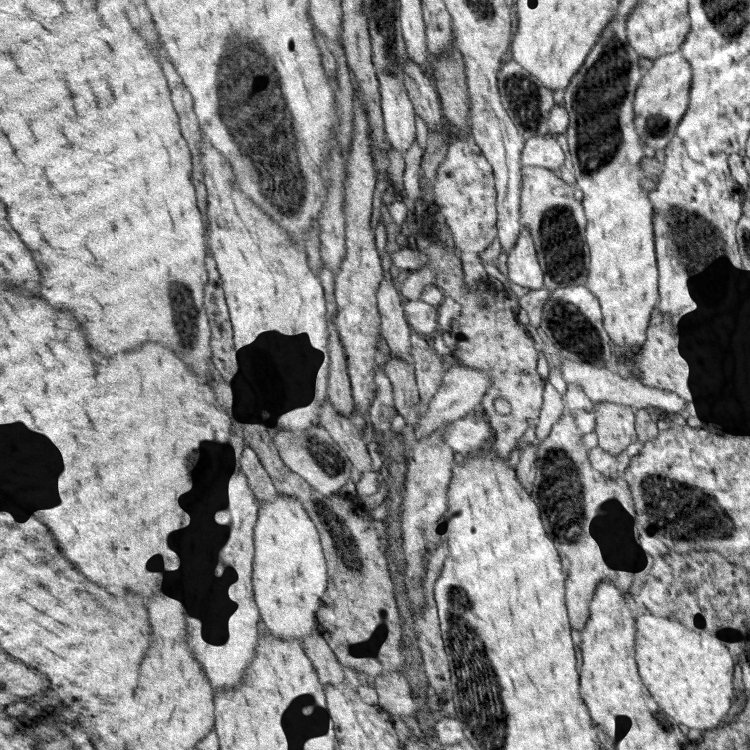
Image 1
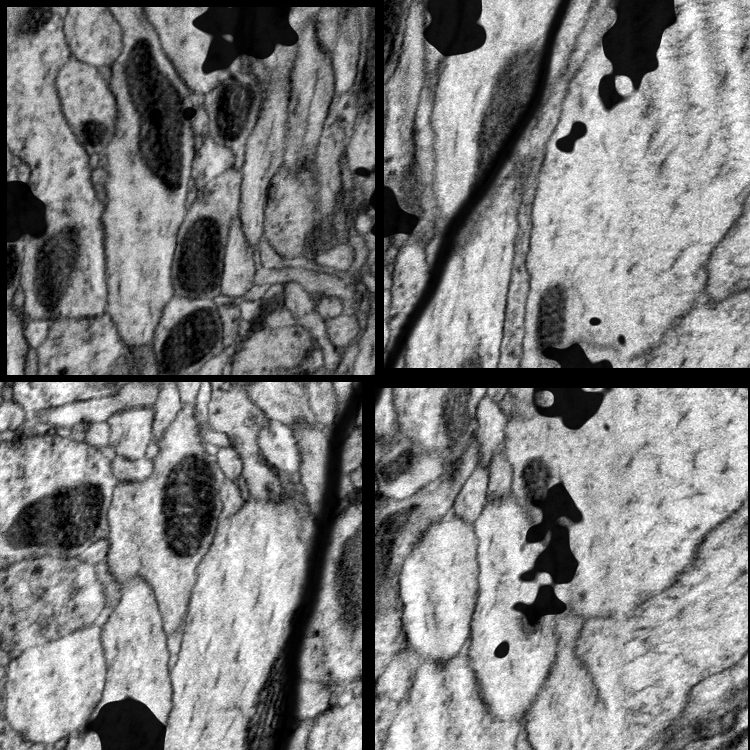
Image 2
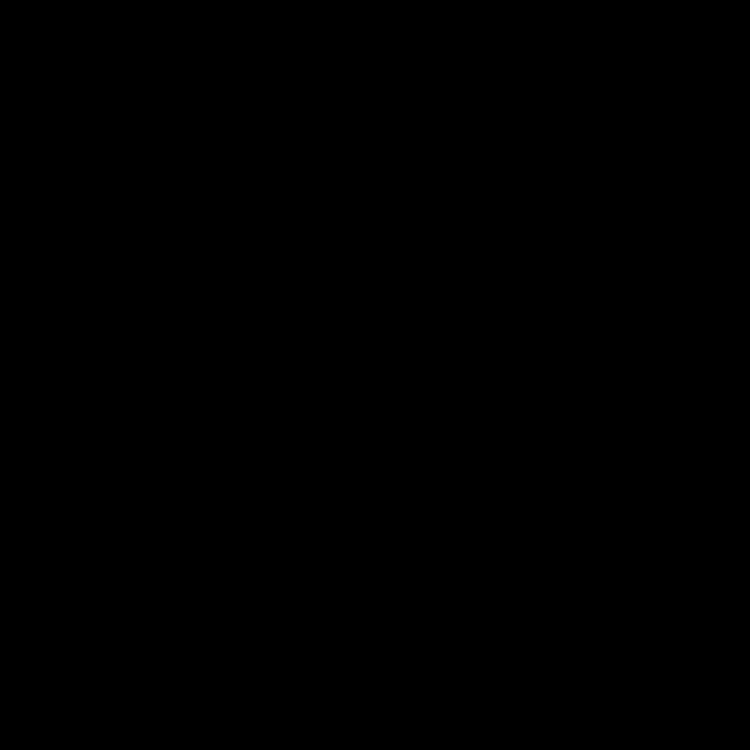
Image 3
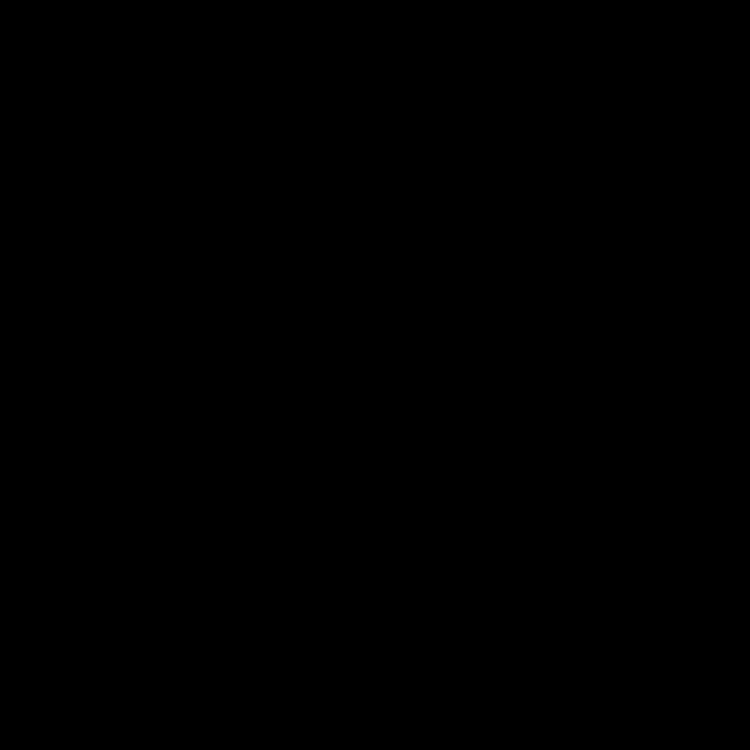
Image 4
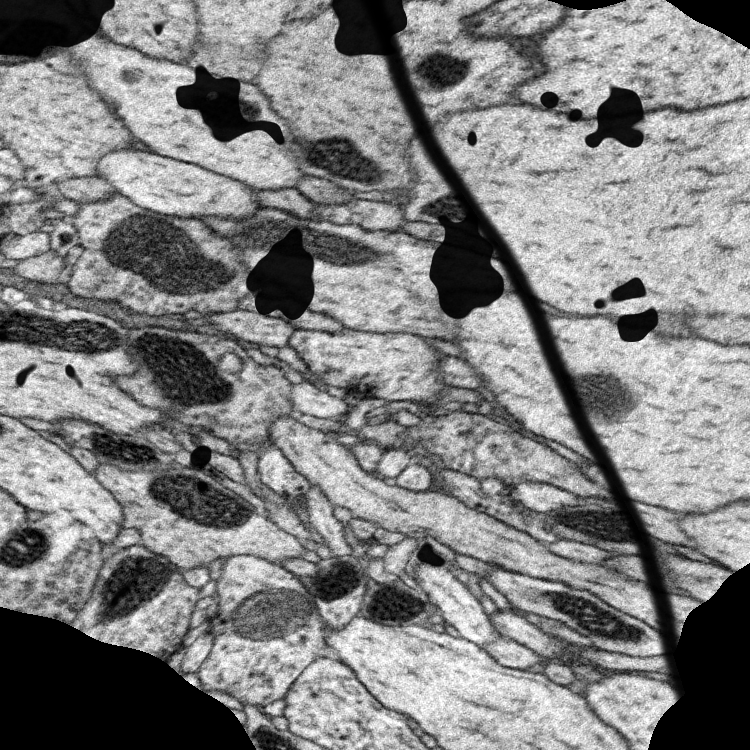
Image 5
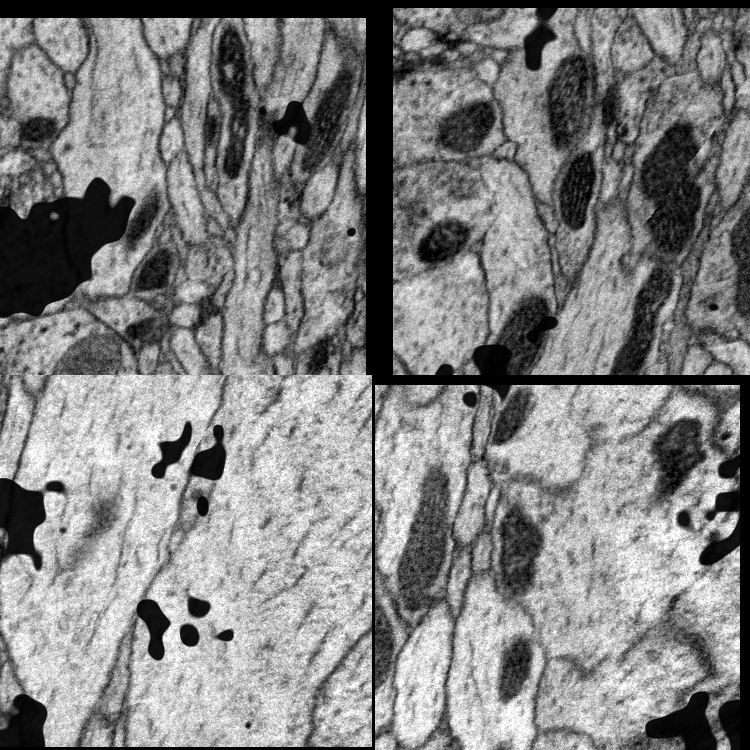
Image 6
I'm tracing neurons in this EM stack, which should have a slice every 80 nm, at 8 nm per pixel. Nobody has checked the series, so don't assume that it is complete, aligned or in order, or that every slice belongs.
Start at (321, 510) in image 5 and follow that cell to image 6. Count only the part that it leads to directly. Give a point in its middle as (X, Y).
(189, 358)

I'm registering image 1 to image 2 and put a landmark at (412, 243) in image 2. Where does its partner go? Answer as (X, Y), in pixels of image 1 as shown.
(364, 244)

